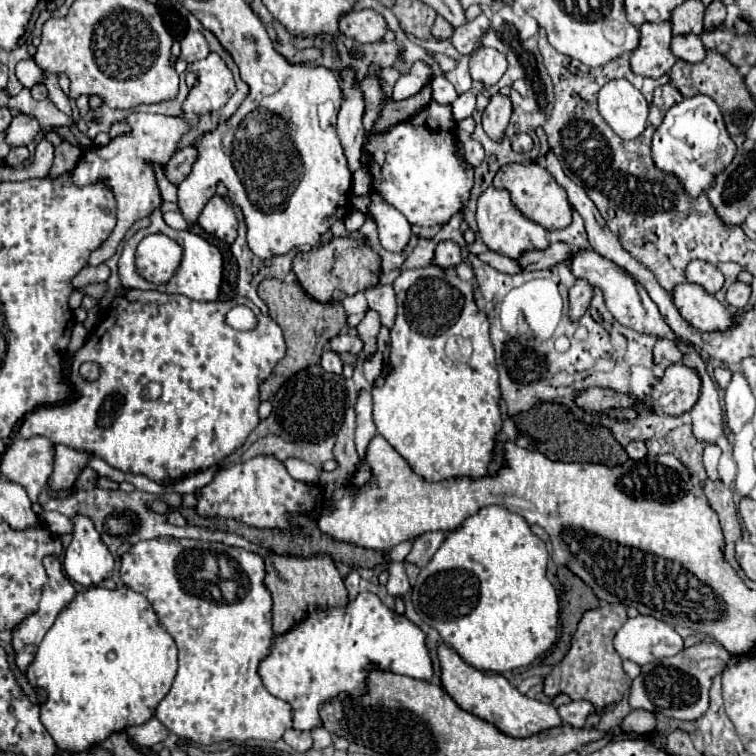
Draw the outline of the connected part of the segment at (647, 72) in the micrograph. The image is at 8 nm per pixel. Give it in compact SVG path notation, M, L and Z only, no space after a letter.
M641 24L639 28L639 46L631 52L631 70L633 74L645 78L659 78L671 70L675 56L669 50L671 44L671 24Z

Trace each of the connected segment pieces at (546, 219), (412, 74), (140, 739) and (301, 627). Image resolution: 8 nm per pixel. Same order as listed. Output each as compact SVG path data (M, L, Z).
M507 164L497 172L493 186L507 190L511 194L513 206L525 218L543 226L549 232L571 224L571 206L567 202L567 194L563 194L563 188L555 182L555 178L551 178L551 174L547 174L541 164Z
M417 60L407 74L403 74L393 88L393 100L405 100L413 94L417 94L423 86L427 86L433 80L429 64Z
M151 718L147 720L145 724L141 726L131 726L127 728L127 734L133 738L135 744L139 746L153 746L157 742L163 742L167 738L167 728L157 720L157 718Z
M363 592L347 608L315 610L291 632L277 636L271 654L261 662L259 674L271 694L293 704L293 726L311 730L321 724L319 704L339 692L363 694L371 668L387 668L411 678L430 680L433 662L425 640L425 632L407 616L389 610L373 592Z

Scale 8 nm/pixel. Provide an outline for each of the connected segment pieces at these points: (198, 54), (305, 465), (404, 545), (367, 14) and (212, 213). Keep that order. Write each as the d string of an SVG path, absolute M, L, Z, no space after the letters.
M187 32L187 36L181 40L181 60L195 62L209 54L209 44L201 32Z
M287 458L285 460L285 468L287 472L295 478L295 480L305 480L305 482L315 482L321 476L321 470L315 468L313 464L301 460L301 458Z
M405 540L405 542L401 542L401 544L397 544L397 546L393 546L393 548L389 550L389 558L391 558L393 562L403 562L405 556L409 554L409 550L411 550L411 542Z
M371 8L365 10L351 10L341 18L341 34L355 38L361 44L377 42L387 32L387 22L381 14Z
M213 196L197 218L199 226L217 238L237 238L237 218L227 200Z

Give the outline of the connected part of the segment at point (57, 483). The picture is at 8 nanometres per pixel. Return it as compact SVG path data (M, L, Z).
M63 444L53 446L53 472L49 476L49 488L51 490L67 490L75 484L75 478L83 466L87 466L87 460L91 458L89 454L83 454L79 450L71 450Z

